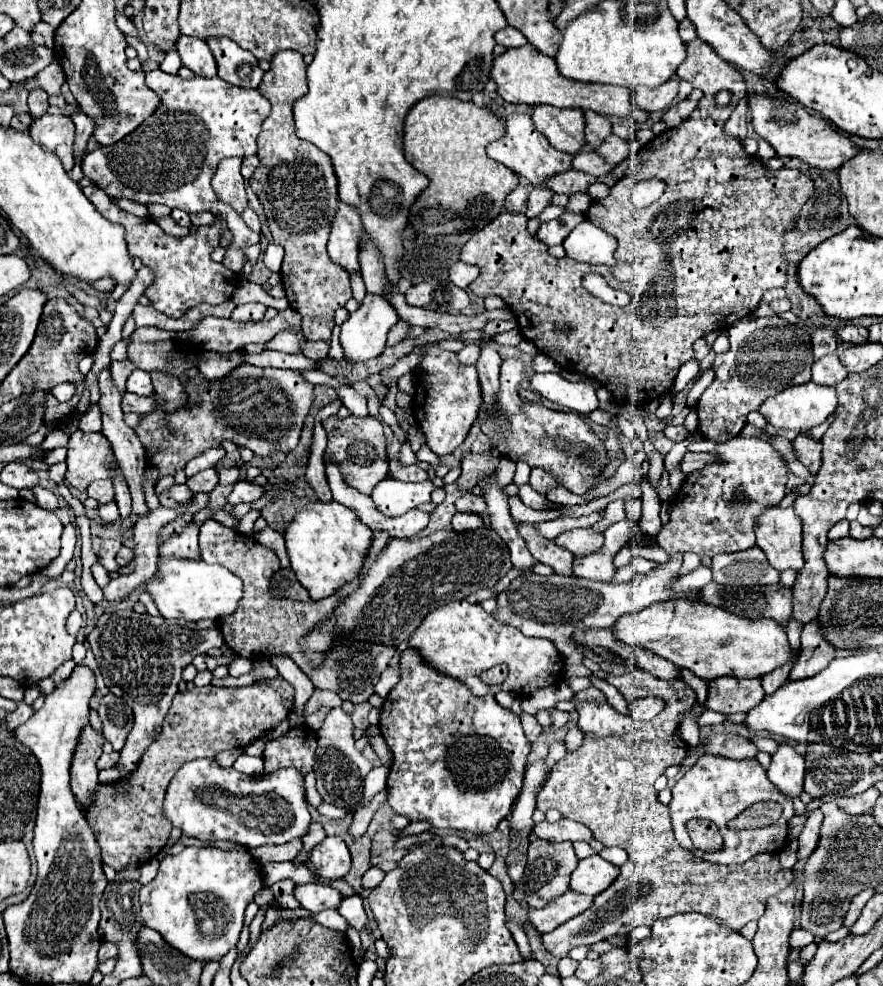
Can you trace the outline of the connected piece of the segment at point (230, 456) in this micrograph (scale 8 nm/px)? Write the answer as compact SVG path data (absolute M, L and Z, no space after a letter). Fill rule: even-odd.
M222 441L222 447L226 449L226 465L240 465L240 453L232 441Z

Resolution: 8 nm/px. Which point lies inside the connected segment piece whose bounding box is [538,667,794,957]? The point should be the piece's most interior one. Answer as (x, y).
(608, 784)

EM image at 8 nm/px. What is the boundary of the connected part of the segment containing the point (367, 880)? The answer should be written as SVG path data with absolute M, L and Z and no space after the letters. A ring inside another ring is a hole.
M370 867L364 877L362 877L362 885L364 889L370 889L370 887L376 887L378 883L382 883L382 879L386 877L386 873L380 869L380 867Z

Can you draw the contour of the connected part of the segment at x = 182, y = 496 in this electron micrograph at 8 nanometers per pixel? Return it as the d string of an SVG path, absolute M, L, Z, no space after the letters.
M170 485L168 489L164 489L164 491L158 495L160 505L166 505L166 507L180 505L182 501L186 503L190 497L194 497L194 493L192 493L186 485Z

